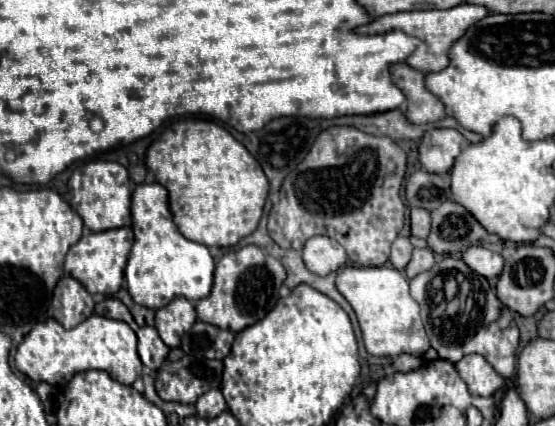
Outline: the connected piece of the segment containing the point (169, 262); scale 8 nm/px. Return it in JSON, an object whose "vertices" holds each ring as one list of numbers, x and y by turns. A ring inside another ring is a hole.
{"vertices":[[157,182,153,184,139,184,133,192,131,198,131,216,133,216,133,248,127,260,127,268,125,268,125,280,127,280,127,288,131,298,145,308,151,310,159,310,163,306,167,306,173,298,187,298,187,300,201,300,211,292,213,286,213,256,209,254,205,244,199,242,189,242,175,226,169,206,167,206,167,190,163,186,159,186]]}

